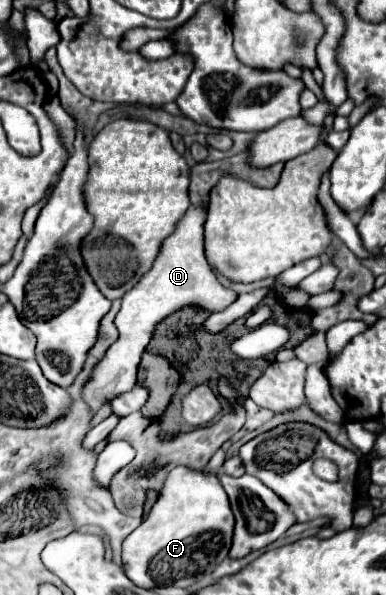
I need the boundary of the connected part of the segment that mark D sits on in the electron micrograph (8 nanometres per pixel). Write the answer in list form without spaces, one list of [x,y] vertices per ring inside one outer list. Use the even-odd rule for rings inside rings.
[[[191,206],[187,214],[177,224],[175,232],[163,242],[161,254],[155,260],[153,268],[141,278],[141,282],[123,296],[121,310],[115,318],[119,330],[119,340],[107,350],[105,358],[95,366],[91,380],[85,384],[83,396],[93,410],[99,410],[101,404],[113,400],[115,396],[131,390],[137,384],[137,366],[139,360],[153,336],[155,324],[165,316],[187,304],[201,304],[211,312],[219,312],[235,302],[237,294],[221,286],[207,262],[203,246],[203,224],[207,210]]]

